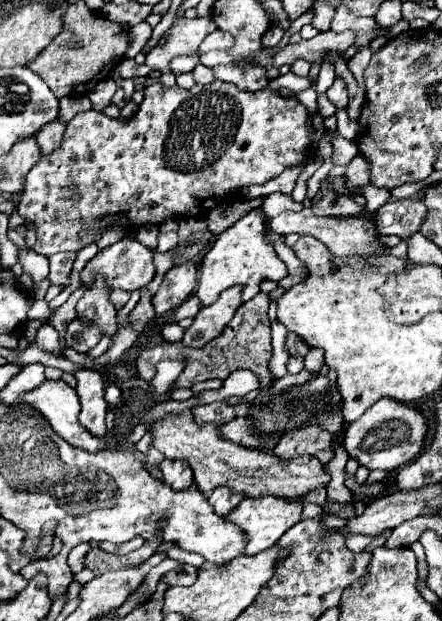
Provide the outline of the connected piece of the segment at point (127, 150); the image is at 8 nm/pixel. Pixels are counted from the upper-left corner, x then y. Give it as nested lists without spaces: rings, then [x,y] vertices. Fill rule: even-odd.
[[[214,80],[206,86],[202,84],[194,84],[190,90],[184,90],[180,86],[164,86],[164,84],[150,84],[144,88],[144,102],[140,104],[140,110],[130,118],[130,120],[118,120],[118,118],[108,118],[100,112],[88,110],[88,112],[80,112],[76,114],[68,124],[66,124],[66,132],[62,138],[62,146],[58,150],[52,150],[50,154],[42,154],[38,166],[34,166],[30,170],[30,174],[26,176],[26,186],[18,204],[18,214],[22,218],[28,218],[36,224],[36,236],[38,236],[38,244],[36,244],[36,252],[50,256],[56,252],[76,252],[80,248],[84,248],[86,244],[94,242],[94,236],[98,236],[98,232],[102,232],[106,226],[124,226],[124,229],[131,230],[140,226],[140,224],[160,224],[164,218],[168,216],[201,216],[208,213],[211,207],[215,207],[221,203],[222,198],[228,198],[232,188],[240,188],[240,186],[250,186],[250,184],[264,184],[276,176],[280,176],[280,172],[284,172],[286,168],[292,166],[306,166],[308,158],[312,154],[310,146],[310,128],[308,128],[308,110],[304,116],[304,106],[294,98],[284,98],[280,94],[268,92],[268,90],[258,90],[258,92],[242,92],[238,90],[234,84],[222,82],[222,80]],[[70,184],[78,184],[78,198],[76,200],[76,190],[70,188]],[[88,226],[90,234],[86,238],[78,238],[76,234],[80,232],[80,228]]]

